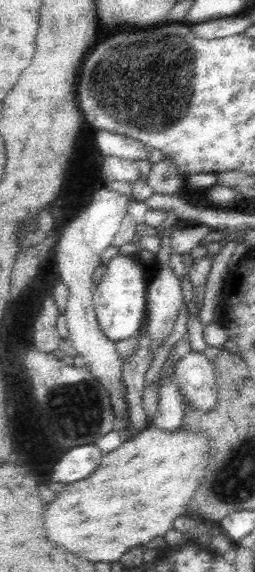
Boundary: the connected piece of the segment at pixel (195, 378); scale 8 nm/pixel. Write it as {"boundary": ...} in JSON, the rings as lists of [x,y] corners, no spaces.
{"boundary":[[[189,351],[176,362],[175,382],[189,405],[201,413],[213,411],[218,404],[218,387],[214,364],[203,352]]]}

